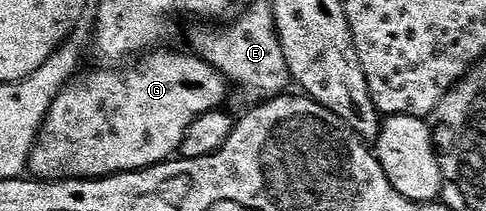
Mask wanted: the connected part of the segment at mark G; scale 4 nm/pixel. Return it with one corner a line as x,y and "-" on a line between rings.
193,52
158,53
139,57
125,68
98,68
102,70
94,70
86,75
83,73
65,86
60,96
56,96
52,108
48,108
48,116
30,153
29,173
38,180
109,178
111,174
147,170
149,166
171,161
182,149
188,124
204,116
204,112
217,110
223,105
228,83
221,72
212,68
212,64

